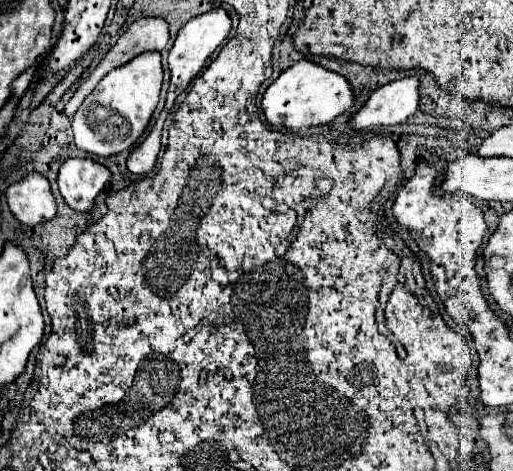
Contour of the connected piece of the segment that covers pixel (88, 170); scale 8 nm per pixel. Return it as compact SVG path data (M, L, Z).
M68 159L62 163L58 173L60 195L76 211L90 211L94 207L96 195L106 187L108 181L110 181L110 171L92 159Z

